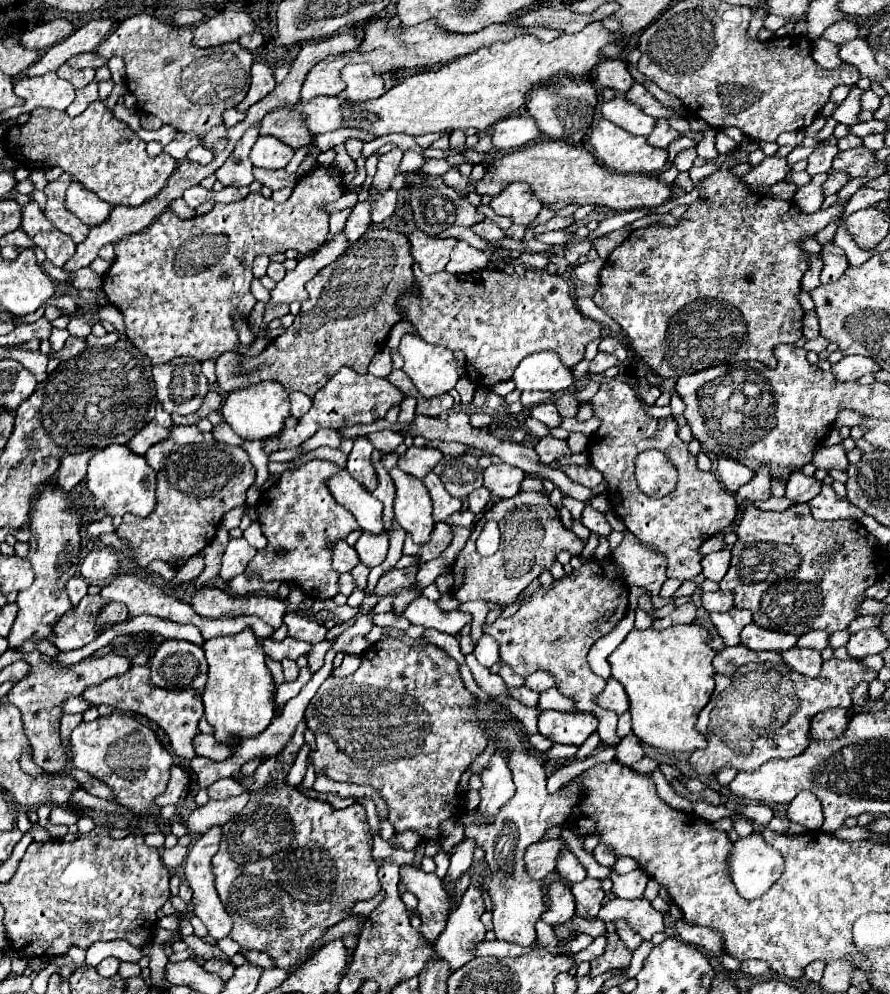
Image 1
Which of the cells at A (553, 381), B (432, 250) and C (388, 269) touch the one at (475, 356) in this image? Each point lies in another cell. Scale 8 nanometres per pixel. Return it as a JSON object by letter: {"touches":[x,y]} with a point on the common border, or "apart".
{"A":{"touches":[541,351]},"B":{"touches":[427,273]},"C":{"touches":[407,292]}}

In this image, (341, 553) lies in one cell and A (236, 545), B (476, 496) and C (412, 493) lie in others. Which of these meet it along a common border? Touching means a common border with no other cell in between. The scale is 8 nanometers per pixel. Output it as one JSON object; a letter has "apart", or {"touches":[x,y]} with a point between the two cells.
{"A":"apart","B":"apart","C":"apart"}

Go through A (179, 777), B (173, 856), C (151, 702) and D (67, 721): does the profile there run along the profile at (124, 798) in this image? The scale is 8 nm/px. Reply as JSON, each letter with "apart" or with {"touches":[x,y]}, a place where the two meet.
{"A":{"touches":[165,787]},"B":"apart","C":{"touches":[125,713]},"D":{"touches":[72,730]}}

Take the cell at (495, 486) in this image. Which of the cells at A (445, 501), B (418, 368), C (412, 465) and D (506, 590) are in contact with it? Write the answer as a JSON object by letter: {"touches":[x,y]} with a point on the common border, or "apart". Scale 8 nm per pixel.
{"A":"apart","B":"apart","C":"apart","D":{"touches":[507,497]}}

